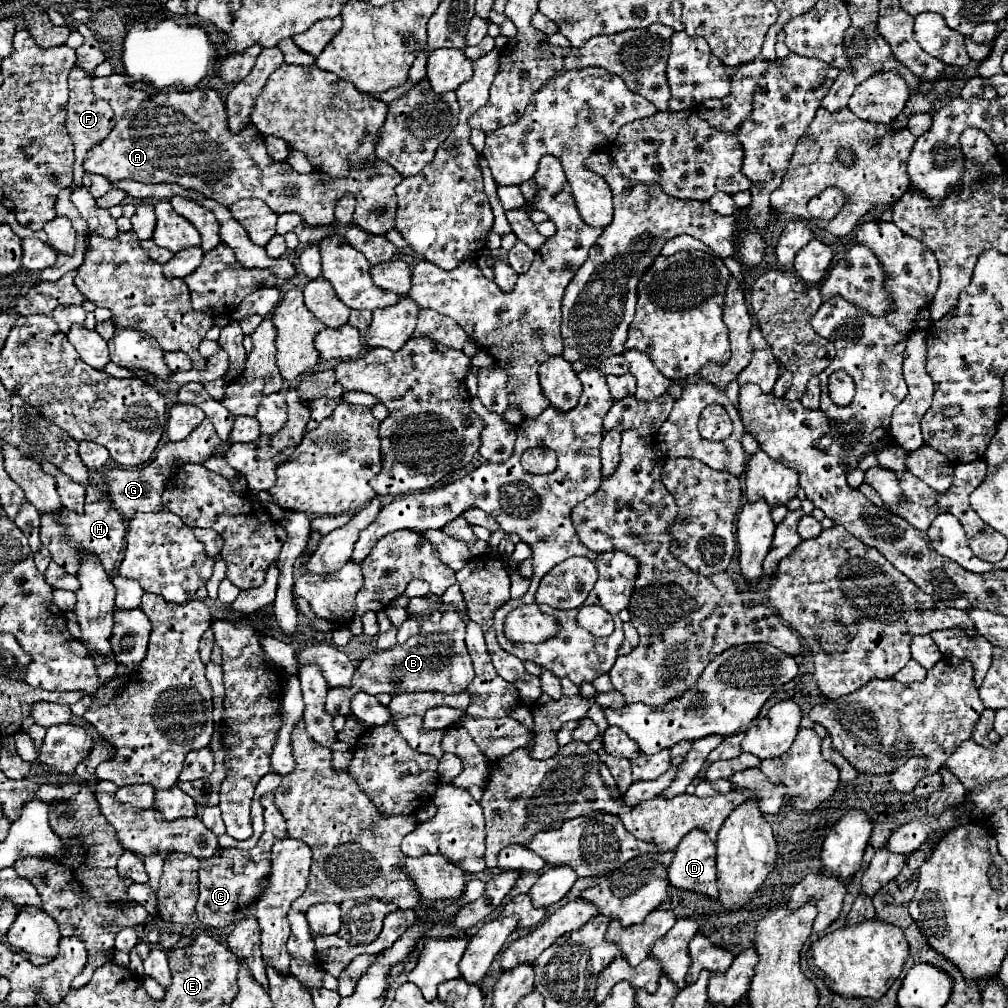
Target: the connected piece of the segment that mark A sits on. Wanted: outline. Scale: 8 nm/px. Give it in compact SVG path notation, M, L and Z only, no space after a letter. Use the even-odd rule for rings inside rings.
M110 75L110 77L94 77L92 79L92 93L98 99L110 101L114 113L116 113L116 127L114 131L96 143L84 157L84 171L86 173L96 173L106 177L108 181L118 181L118 179L132 179L132 181L142 181L142 183L178 183L182 187L188 187L192 191L200 191L202 195L208 195L210 199L216 199L224 207L230 207L232 203L240 199L262 199L272 207L272 211L280 213L298 213L308 225L330 225L334 223L334 207L340 199L340 195L354 193L356 195L356 213L352 223L360 227L362 231L370 235L386 235L390 229L396 227L394 215L396 215L396 193L394 187L404 179L394 167L388 163L376 159L372 165L366 167L352 167L352 171L346 177L330 177L318 169L314 169L308 175L302 175L294 171L286 161L274 161L264 147L262 135L256 131L256 127L246 127L244 131L232 135L228 131L226 123L226 107L220 99L220 95L212 89L184 89L176 91L172 89L170 93L156 93L148 95L146 91L132 89L130 83L126 83L124 75ZM288 183L298 183L298 195L288 197L284 193L284 187ZM374 205L386 205L386 213L376 215L372 211Z

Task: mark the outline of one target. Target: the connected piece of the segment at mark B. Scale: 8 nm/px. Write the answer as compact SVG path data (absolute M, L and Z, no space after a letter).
M444 611L440 623L424 621L418 635L408 639L408 643L394 645L386 651L374 651L364 657L354 673L350 687L332 687L326 697L324 709L330 715L350 715L350 701L358 691L368 691L368 695L378 693L416 693L416 691L440 691L440 693L462 693L474 679L474 669L470 655L464 645L466 623L456 611Z

